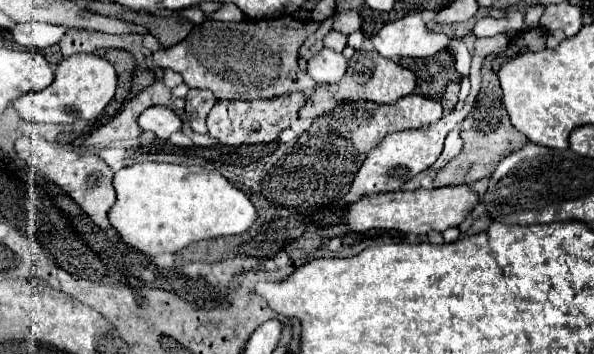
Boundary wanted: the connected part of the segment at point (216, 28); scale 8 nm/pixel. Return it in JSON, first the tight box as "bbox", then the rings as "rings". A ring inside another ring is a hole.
{"bbox":[153,16,319,100],"rings":[[[293,16],[245,20],[239,24],[205,20],[191,34],[171,48],[161,48],[153,54],[159,68],[179,72],[189,88],[207,88],[219,100],[257,100],[273,98],[313,86],[309,74],[299,72],[297,50],[307,36],[317,30],[319,22],[307,22]]]}

